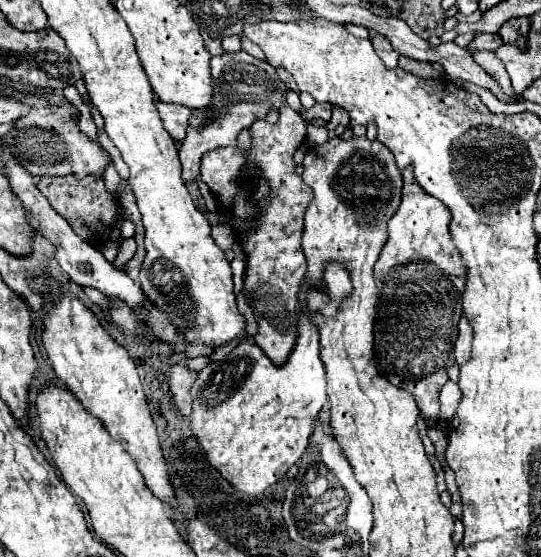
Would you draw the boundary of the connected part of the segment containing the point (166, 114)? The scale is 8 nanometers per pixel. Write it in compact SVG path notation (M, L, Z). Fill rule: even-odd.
M155 99L155 107L157 107L163 127L169 131L169 135L175 141L183 141L191 111L187 107L177 107L177 103L161 103L161 99Z

